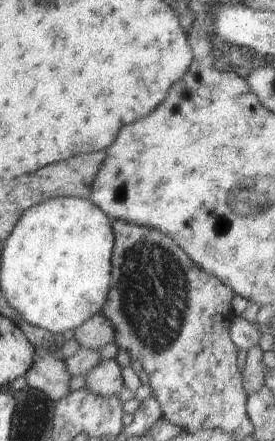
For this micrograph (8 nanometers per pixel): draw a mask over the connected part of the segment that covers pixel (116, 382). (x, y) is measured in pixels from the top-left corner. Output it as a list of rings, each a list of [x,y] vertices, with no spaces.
[[[104,359],[87,373],[85,389],[97,397],[120,397],[123,380],[122,368],[114,359]]]

